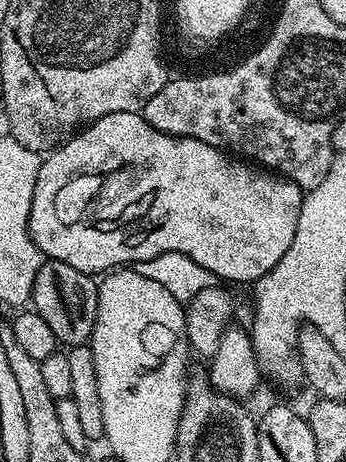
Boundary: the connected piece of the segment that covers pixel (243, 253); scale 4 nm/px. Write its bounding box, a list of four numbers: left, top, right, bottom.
[28,111,305,285]

